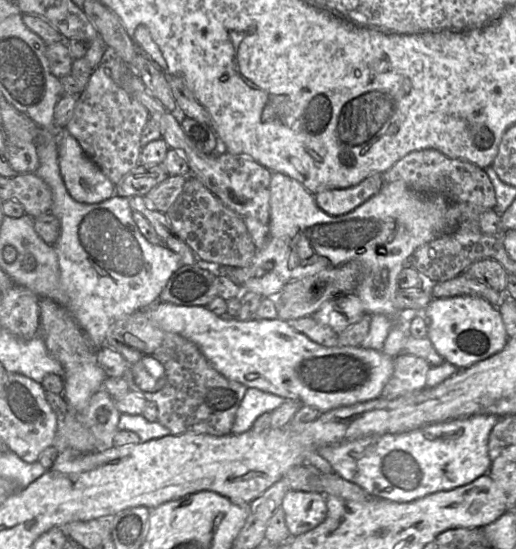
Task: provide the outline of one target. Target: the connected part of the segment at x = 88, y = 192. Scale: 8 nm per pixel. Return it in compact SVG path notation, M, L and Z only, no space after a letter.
M60 130L58 163L66 189L75 201L96 204L115 194L115 185L65 130Z

